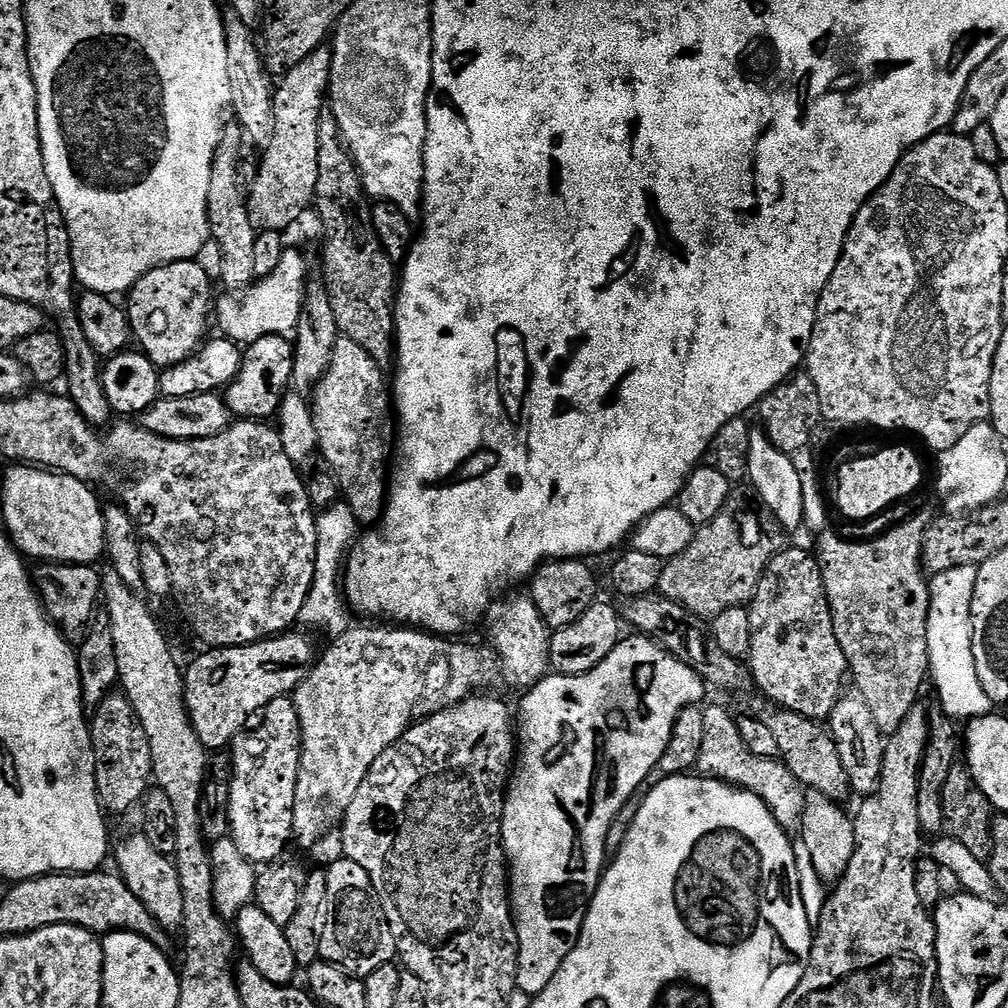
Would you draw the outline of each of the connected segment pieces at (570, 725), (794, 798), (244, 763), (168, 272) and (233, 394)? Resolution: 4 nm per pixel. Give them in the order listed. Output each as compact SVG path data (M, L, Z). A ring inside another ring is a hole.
M639 634L621 639L620 643L610 650L610 654L594 670L577 676L562 676L549 674L538 681L533 688L527 689L520 700L520 716L518 712L518 755L514 760L514 767L510 772L510 779L504 794L504 817L500 823L500 838L504 846L504 859L510 881L510 907L512 922L516 925L516 986L519 991L526 993L530 998L542 994L546 986L550 986L550 978L558 974L566 954L584 925L588 913L588 905L600 885L606 867L606 834L610 834L610 822L626 806L626 798L642 786L642 782L656 769L658 758L666 750L670 742L670 734L674 730L674 722L684 708L691 708L701 703L706 685L704 679L678 658L674 658L667 650L661 648L655 640Z
M705 707L704 717L706 735L702 741L702 754L698 754L699 771L713 780L722 780L725 784L745 788L747 792L762 798L781 828L795 829L800 822L805 789L796 781L794 774L790 774L788 767L779 759L758 758L758 754L751 752L738 734L737 717L731 716L726 709Z
M288 696L274 698L264 707L260 725L236 737L230 745L232 758L232 785L230 786L230 826L229 833L234 846L247 860L257 866L270 863L285 855L284 848L293 839L294 790L300 769L300 723L296 713L296 703Z
M199 259L179 260L150 270L127 293L126 311L131 324L131 335L157 369L180 364L205 343L208 320L214 316L212 280Z
M287 335L258 338L243 349L240 369L222 392L233 417L268 422L279 413L280 401L292 383L293 351L293 341Z

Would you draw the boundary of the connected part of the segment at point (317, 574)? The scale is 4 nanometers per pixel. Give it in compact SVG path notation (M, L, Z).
M343 500L335 501L317 515L314 578L311 580L310 592L299 611L297 623L305 629L320 630L328 634L328 638L332 640L348 632L352 627L351 611L342 591L340 573L347 550L355 539L356 527L358 527L357 518L352 508Z

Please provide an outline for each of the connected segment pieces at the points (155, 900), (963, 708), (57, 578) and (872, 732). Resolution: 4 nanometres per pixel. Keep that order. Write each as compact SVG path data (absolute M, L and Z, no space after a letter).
M128 834L125 837L125 840L114 848L115 871L126 882L126 886L134 890L134 898L138 898L138 902L142 902L146 910L150 910L150 914L161 928L179 929L184 922L184 911L182 886L175 863L169 857L158 854L158 850L154 850L154 846L150 846L150 842L142 834Z
M958 566L942 574L931 577L928 593L928 670L931 683L936 683L939 707L957 722L967 722L987 716L993 711L994 701L982 690L978 670L974 662L974 642L972 641L972 603L974 586L978 582L977 566Z
M40 562L34 568L36 594L48 619L60 629L64 639L73 646L78 646L92 629L94 617L97 615L96 603L102 600L102 576L91 564L54 564Z
M855 690L845 691L829 714L826 727L832 734L832 741L838 746L838 758L842 758L852 792L861 792L864 798L871 796L880 785L886 736L878 730L878 726L874 726L874 717L870 715L870 706L866 706L866 698Z

